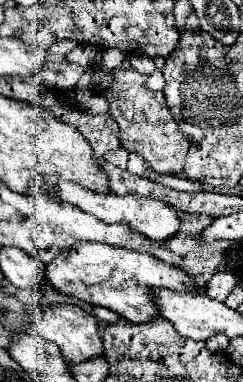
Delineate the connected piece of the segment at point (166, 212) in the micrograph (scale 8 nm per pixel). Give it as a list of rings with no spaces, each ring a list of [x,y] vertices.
[[[46,177],[44,181],[54,183],[60,189],[60,201],[72,203],[76,207],[80,207],[82,211],[102,219],[104,223],[126,223],[130,227],[134,227],[136,231],[142,231],[146,237],[150,237],[152,241],[166,241],[170,237],[174,237],[180,229],[180,215],[176,211],[176,207],[158,201],[158,199],[146,199],[146,197],[138,197],[138,195],[100,195],[100,193],[92,193],[90,189],[72,183],[72,181],[58,181],[54,177]]]

